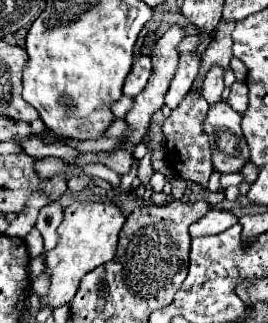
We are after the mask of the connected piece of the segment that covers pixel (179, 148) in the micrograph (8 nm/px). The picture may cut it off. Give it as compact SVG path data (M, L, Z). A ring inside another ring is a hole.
M190 93L184 97L184 101L170 113L170 117L164 121L162 131L166 137L166 151L168 151L168 163L182 179L192 179L200 183L202 187L208 185L212 163L210 163L210 143L206 133L202 131L202 121L208 113L208 103L200 93Z

